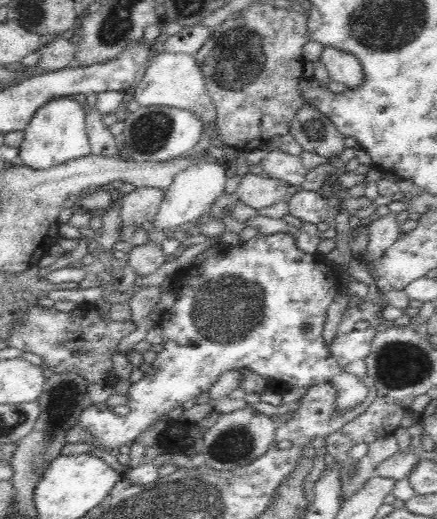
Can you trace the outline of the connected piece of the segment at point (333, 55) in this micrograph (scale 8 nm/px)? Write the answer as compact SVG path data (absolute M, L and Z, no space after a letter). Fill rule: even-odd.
M322 46L322 52L316 61L326 68L332 81L345 84L348 89L362 84L362 65L353 54L333 46Z

